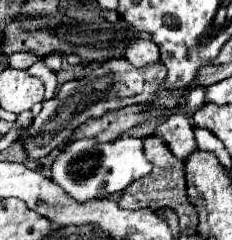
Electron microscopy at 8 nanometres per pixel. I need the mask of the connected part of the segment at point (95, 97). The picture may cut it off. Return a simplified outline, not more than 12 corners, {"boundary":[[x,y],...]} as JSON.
{"boundary":[[113,58],[43,102],[29,158],[61,148],[109,110],[147,102],[165,66]]}

